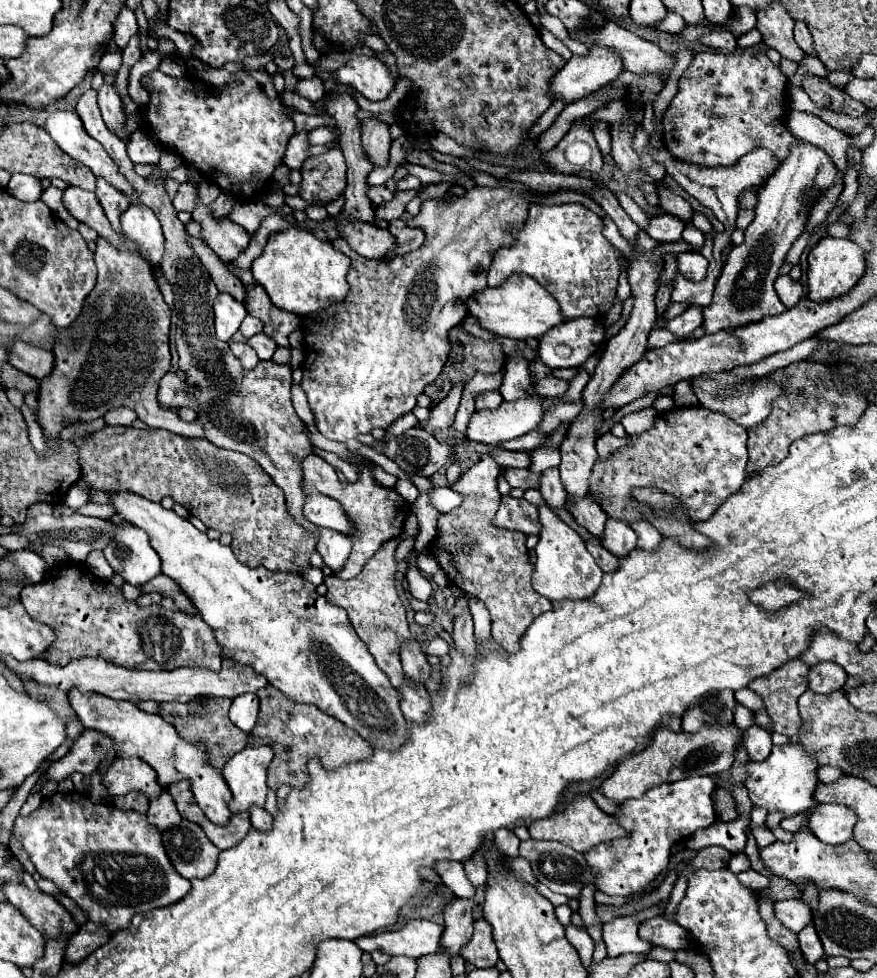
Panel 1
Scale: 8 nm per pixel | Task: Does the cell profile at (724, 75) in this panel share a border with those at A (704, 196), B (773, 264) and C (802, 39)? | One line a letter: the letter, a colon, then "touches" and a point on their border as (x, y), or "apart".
A: touches (722, 165)
B: touches (789, 149)
C: apart

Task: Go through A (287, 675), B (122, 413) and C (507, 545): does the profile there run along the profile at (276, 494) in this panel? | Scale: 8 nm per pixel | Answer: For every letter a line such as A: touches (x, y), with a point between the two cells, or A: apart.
A: touches (260, 565)
B: touches (120, 425)
C: apart

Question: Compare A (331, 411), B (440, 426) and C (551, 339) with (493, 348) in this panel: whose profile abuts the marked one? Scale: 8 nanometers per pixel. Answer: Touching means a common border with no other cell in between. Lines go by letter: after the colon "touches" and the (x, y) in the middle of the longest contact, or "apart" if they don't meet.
A: touches (447, 357)
B: touches (448, 392)
C: apart

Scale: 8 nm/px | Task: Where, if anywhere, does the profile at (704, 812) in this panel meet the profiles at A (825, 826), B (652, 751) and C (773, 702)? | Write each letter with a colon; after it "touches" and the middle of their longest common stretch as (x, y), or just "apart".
A: apart
B: touches (665, 783)
C: apart

